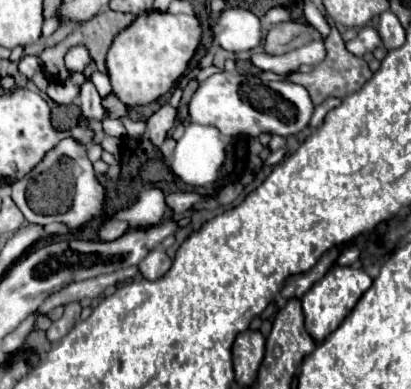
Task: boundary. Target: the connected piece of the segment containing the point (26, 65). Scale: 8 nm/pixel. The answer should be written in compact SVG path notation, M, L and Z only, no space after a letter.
M22 57L18 63L18 69L22 75L32 79L32 75L42 69L42 61L40 61L40 57Z

